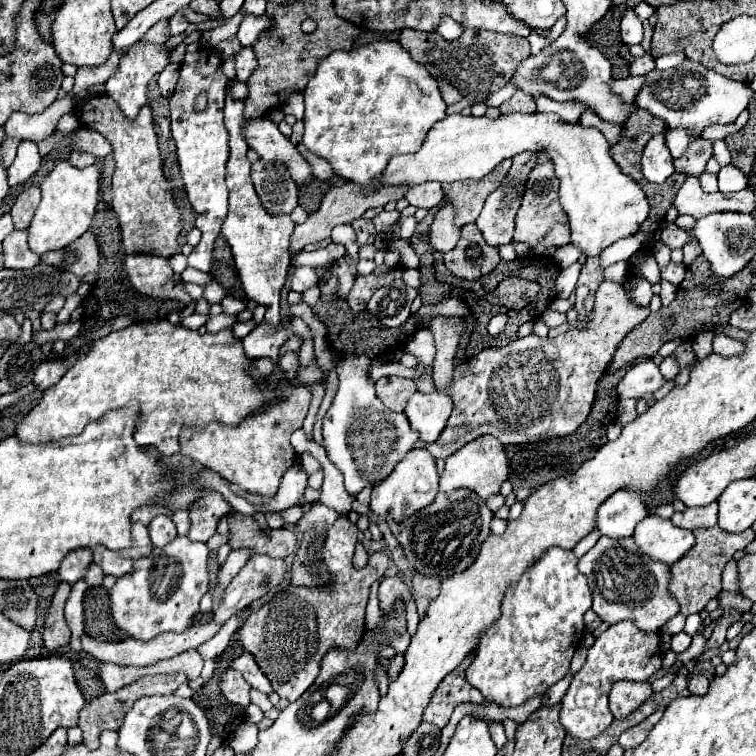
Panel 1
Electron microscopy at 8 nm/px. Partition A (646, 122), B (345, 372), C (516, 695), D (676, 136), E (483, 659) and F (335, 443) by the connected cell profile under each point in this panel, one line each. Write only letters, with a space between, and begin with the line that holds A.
A
B F
C E
D

